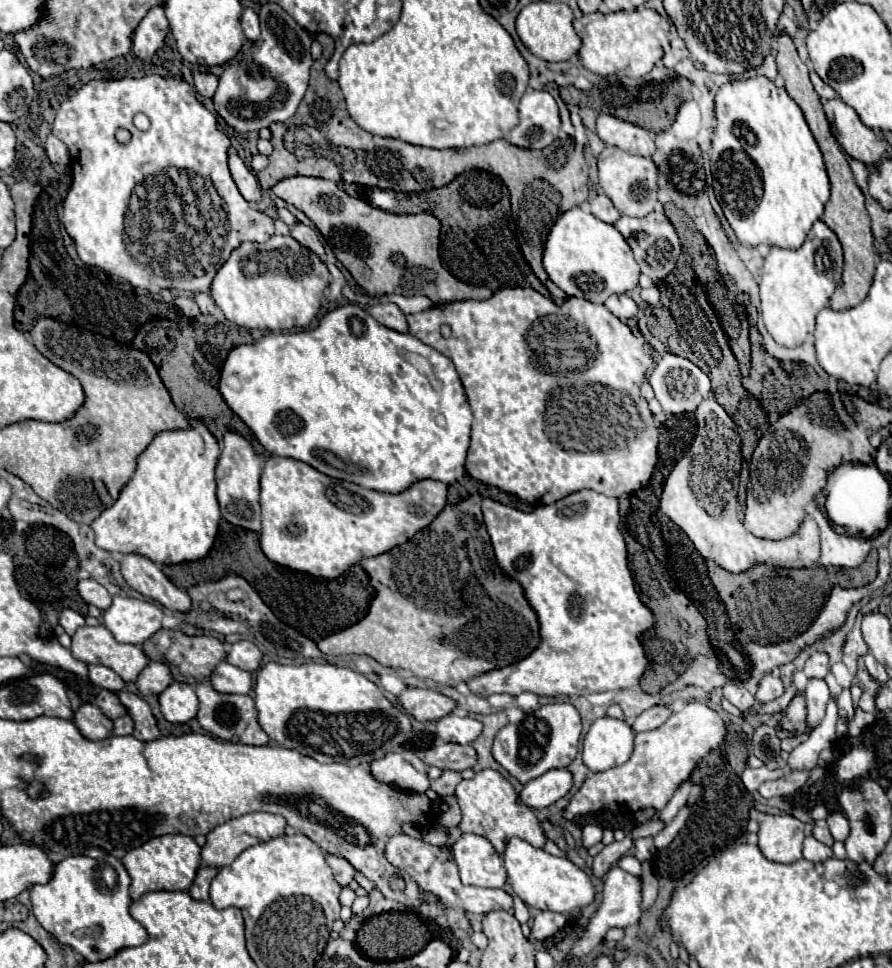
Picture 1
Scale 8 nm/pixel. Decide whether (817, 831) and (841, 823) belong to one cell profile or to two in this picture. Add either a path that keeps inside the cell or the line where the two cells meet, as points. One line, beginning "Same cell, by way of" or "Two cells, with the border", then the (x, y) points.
Two cells, with the border (826, 819), (826, 822), (828, 823), (828, 828), (830, 829), (830, 832), (832, 833), (832, 836), (834, 837), (835, 841)

